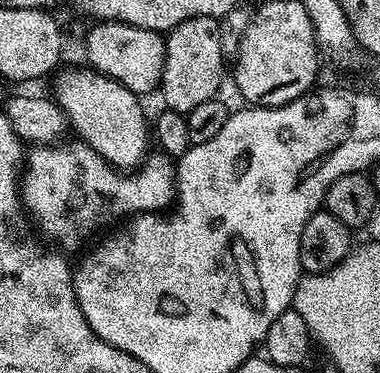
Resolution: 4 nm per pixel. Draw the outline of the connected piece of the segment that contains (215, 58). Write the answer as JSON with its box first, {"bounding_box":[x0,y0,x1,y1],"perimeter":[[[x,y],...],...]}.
{"bounding_box":[159,16,226,113],"perimeter":[[[195,16],[174,26],[167,33],[166,62],[160,79],[159,95],[164,95],[165,109],[187,113],[194,106],[213,99],[220,88],[220,79],[224,76],[226,57],[222,42],[218,42],[220,22],[215,16]]]}

